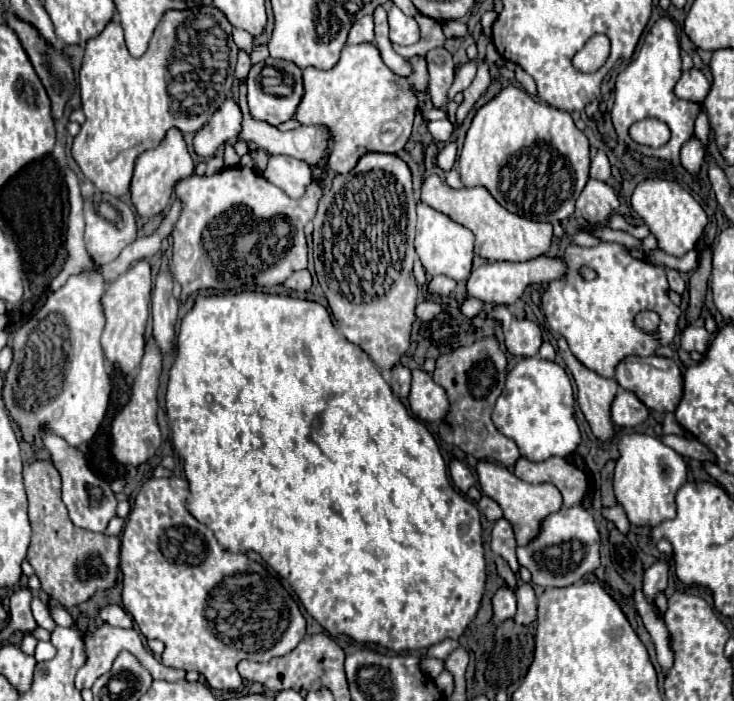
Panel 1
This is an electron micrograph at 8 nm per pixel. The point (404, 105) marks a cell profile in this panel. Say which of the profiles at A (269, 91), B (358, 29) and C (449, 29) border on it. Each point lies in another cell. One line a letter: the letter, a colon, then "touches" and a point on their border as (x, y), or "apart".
A: touches (302, 93)
B: touches (361, 42)
C: apart

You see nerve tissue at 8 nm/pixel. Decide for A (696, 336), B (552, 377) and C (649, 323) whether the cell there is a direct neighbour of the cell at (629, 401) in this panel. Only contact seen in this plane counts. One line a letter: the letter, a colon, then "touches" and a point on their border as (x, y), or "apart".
A: apart
B: apart
C: apart

